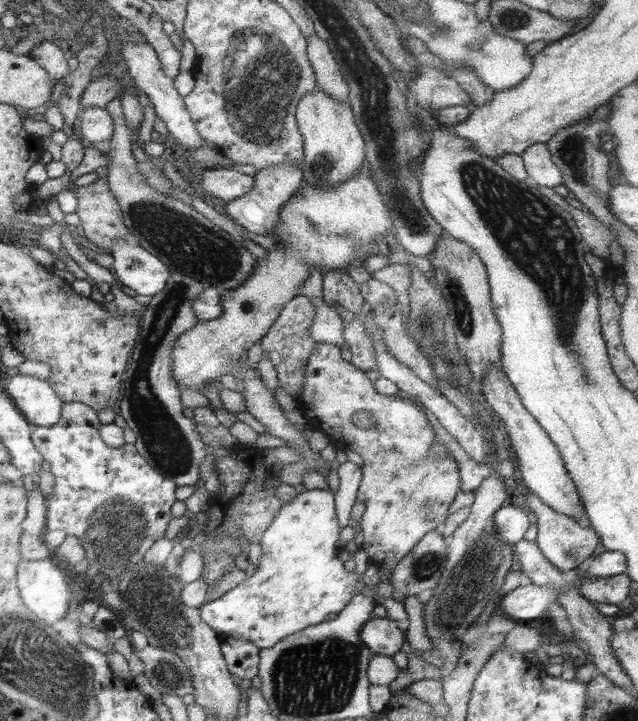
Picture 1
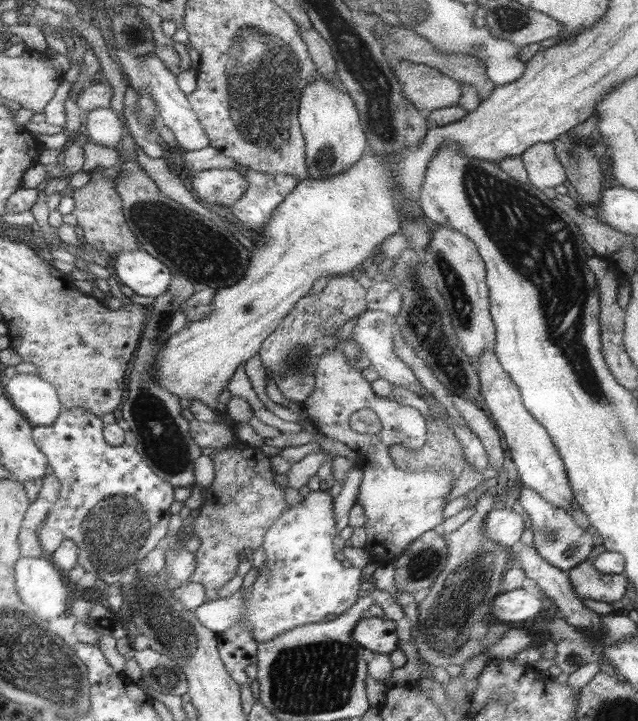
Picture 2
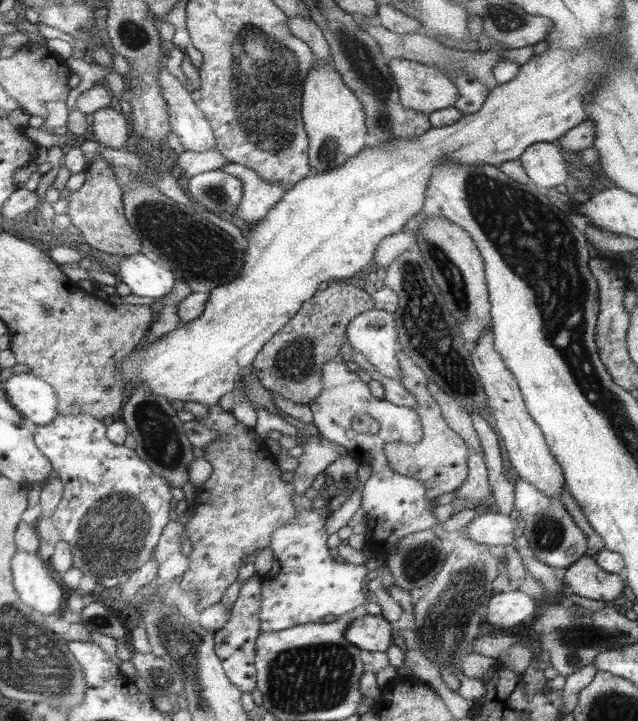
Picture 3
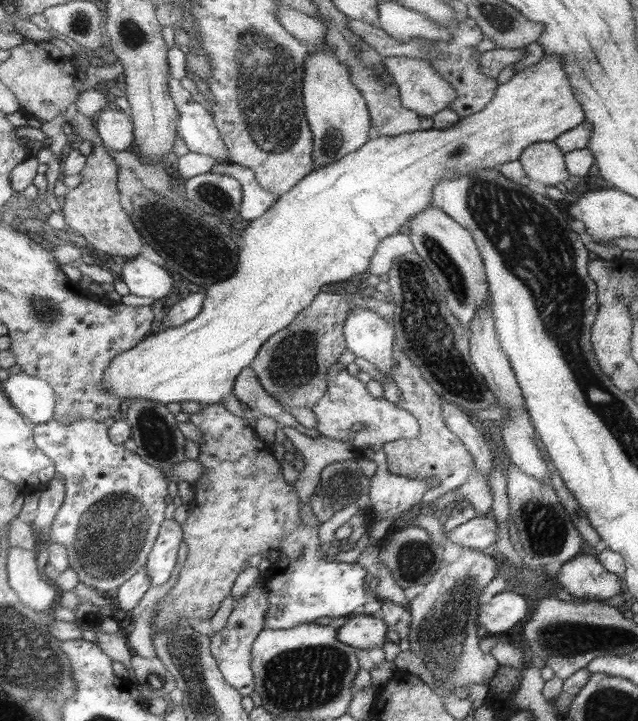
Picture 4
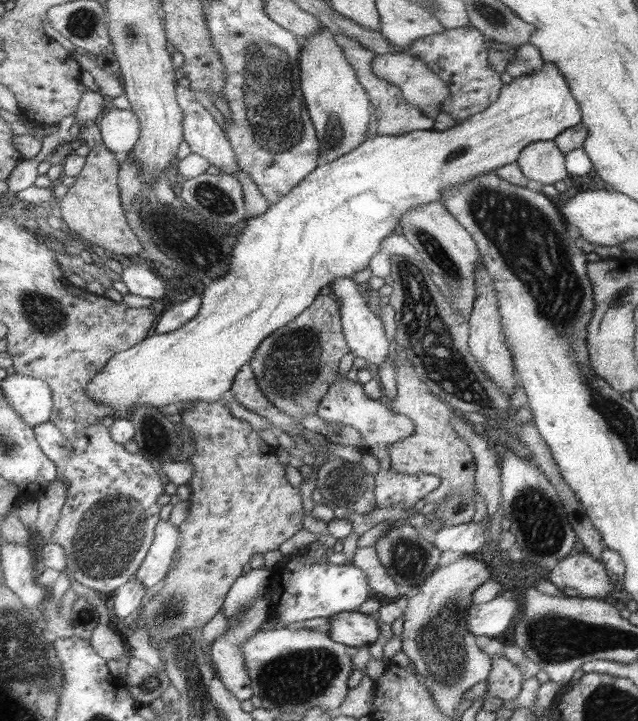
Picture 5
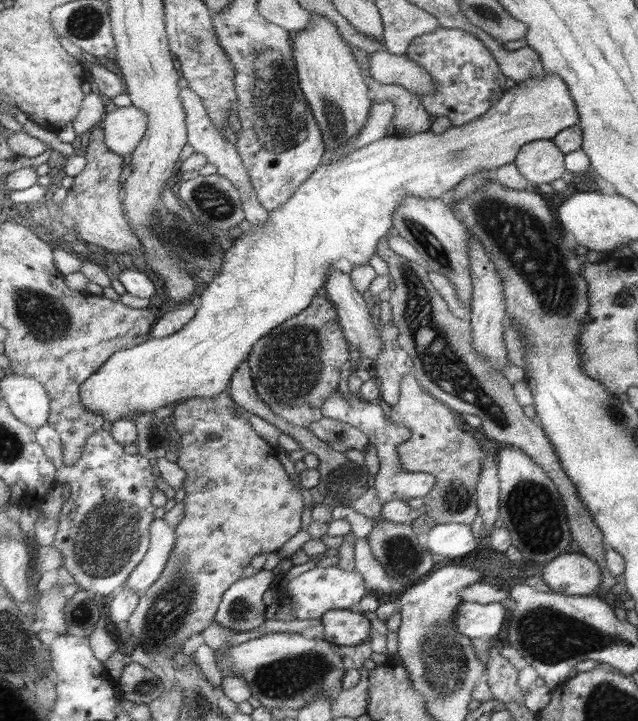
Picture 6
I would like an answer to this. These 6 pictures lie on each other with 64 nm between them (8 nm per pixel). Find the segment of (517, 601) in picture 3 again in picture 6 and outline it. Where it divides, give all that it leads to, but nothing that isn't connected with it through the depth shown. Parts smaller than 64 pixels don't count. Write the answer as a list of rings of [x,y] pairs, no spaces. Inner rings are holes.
[[[495,600],[493,604],[465,602],[459,608],[459,618],[455,618],[453,622],[471,640],[479,640],[479,638],[491,640],[503,630],[505,616],[509,616],[507,602],[495,602]]]

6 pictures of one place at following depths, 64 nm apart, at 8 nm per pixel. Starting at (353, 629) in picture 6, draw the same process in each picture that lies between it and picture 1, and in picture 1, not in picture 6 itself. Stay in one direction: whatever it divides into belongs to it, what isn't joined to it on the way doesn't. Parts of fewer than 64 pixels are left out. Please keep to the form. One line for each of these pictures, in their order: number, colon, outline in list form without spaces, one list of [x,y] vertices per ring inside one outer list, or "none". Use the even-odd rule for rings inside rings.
1: [[[391,618],[369,620],[363,630],[363,642],[373,654],[393,658],[409,644],[409,630],[403,630],[401,624]]]
2: [[[365,618],[355,628],[355,642],[373,654],[391,656],[399,650],[399,626],[387,618]]]
3: [[[365,616],[357,618],[347,632],[349,644],[355,644],[359,650],[367,650],[371,654],[385,652],[393,646],[393,622],[383,616]]]
4: [[[355,616],[343,624],[339,630],[339,642],[355,648],[355,650],[383,650],[389,632],[387,620],[381,616]]]
5: [[[361,610],[357,612],[341,612],[331,618],[331,638],[337,644],[345,644],[347,648],[369,648],[377,644],[381,638],[379,630],[381,620],[375,616],[367,616]]]

